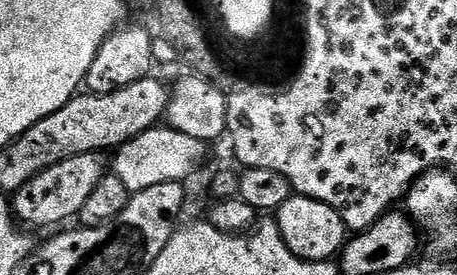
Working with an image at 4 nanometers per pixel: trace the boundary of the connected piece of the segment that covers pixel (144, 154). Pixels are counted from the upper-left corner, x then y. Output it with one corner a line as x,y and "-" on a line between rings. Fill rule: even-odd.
154,128
143,132
116,151
117,159
111,162
112,173
117,174
119,180
123,180
123,184
127,184
131,192
143,192
156,186
184,183
184,178
205,158
206,143
172,128
161,129

